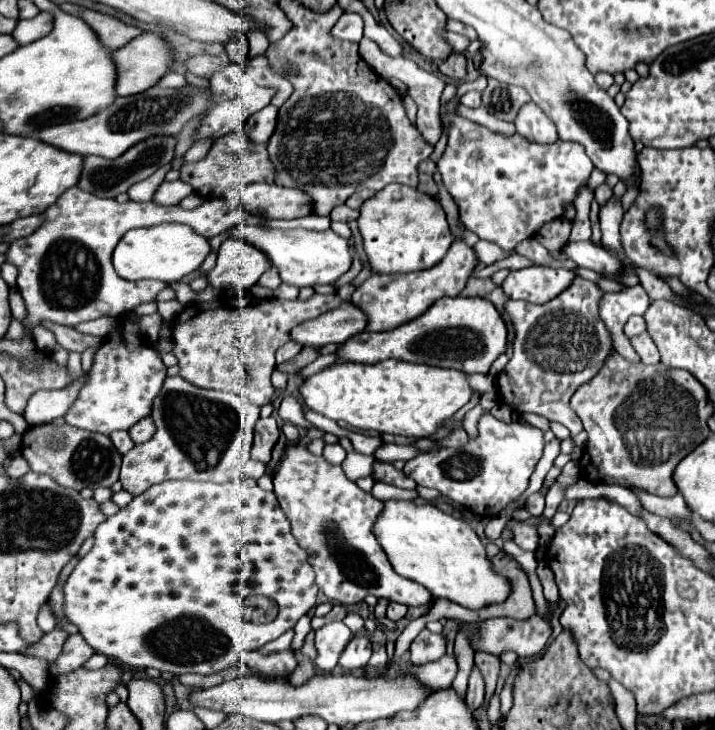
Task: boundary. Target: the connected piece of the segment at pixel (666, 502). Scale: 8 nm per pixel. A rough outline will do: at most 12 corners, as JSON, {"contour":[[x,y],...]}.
{"contour":[[631,488],[641,506],[659,516],[691,516],[681,494],[659,498]]}

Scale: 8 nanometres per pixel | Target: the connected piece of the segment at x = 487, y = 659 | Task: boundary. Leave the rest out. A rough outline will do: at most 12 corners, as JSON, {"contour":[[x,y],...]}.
{"contour":[[475,652],[475,664],[483,672],[487,682],[487,696],[483,708],[495,690],[499,666],[499,656]]}

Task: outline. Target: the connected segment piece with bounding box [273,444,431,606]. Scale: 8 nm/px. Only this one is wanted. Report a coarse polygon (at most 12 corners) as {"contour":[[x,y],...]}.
{"contour":[[291,444],[273,486],[329,600],[427,606],[371,532],[383,502]]}

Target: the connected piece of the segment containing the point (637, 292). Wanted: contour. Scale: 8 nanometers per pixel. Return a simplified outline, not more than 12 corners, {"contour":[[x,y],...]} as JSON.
{"contour":[[641,286],[601,298],[601,320],[615,350],[639,362],[623,326],[643,314],[651,300]]}

